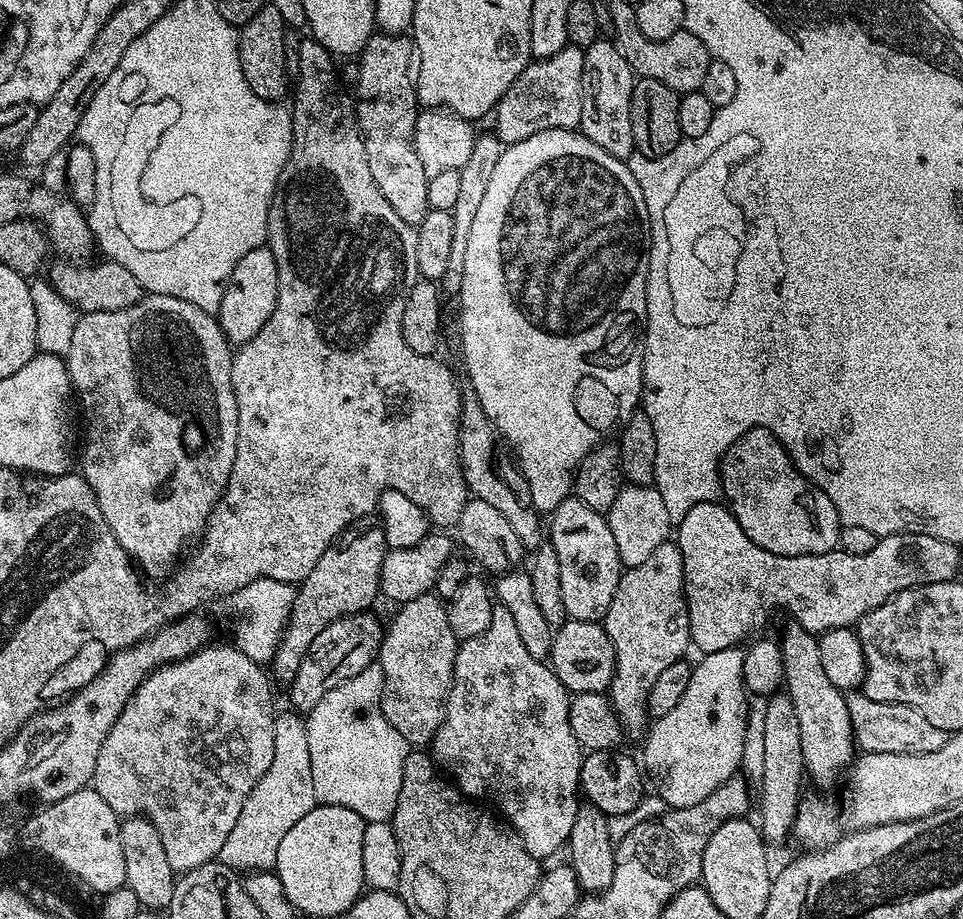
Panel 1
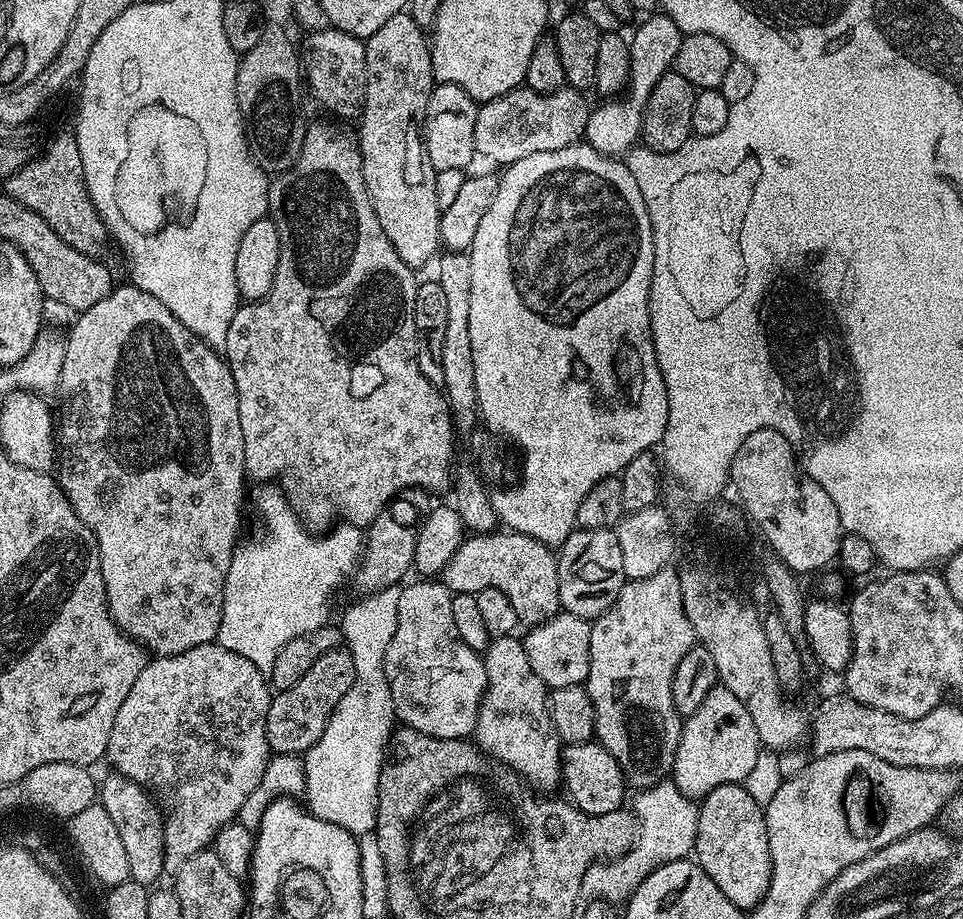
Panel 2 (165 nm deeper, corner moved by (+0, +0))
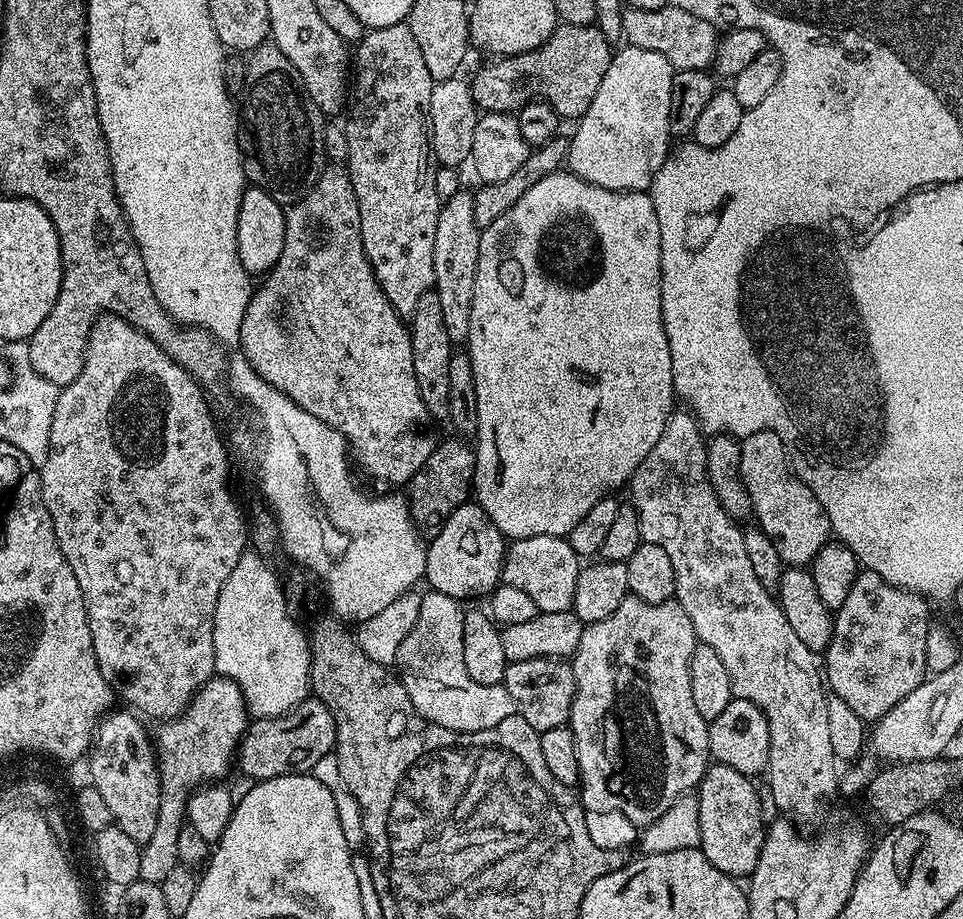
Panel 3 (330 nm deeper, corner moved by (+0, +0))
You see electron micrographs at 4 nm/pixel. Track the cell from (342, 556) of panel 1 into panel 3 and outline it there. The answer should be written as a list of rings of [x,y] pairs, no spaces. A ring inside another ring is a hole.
[[[441,439],[432,451],[430,466],[419,468],[407,485],[406,499],[412,510],[412,520],[421,533],[436,533],[444,525],[446,518],[450,518],[450,514],[458,510],[458,506],[469,503],[476,478],[476,454],[467,439],[455,439]]]

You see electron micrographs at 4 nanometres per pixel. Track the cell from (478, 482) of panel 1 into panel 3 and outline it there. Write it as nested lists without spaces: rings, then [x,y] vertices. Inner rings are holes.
[[[462,190],[454,198],[443,201],[438,214],[438,230],[434,230],[434,290],[442,305],[442,315],[446,322],[446,334],[450,334],[453,345],[465,343],[470,334],[470,306],[474,302],[474,274],[478,274],[478,254],[480,253],[480,233],[482,229],[474,222],[474,195]]]

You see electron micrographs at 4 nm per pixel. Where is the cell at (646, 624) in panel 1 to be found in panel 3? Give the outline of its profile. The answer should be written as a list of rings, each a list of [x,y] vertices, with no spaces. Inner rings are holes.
[[[629,594],[620,603],[618,610],[610,614],[610,618],[602,618],[602,622],[594,622],[585,627],[575,655],[570,660],[576,683],[570,727],[580,771],[579,801],[587,801],[587,805],[595,809],[620,808],[620,811],[627,812],[636,825],[647,826],[658,818],[662,818],[662,814],[666,814],[666,810],[674,806],[679,796],[691,793],[699,785],[700,779],[704,777],[704,770],[710,763],[710,753],[708,750],[709,721],[704,720],[702,714],[698,714],[698,709],[694,706],[694,698],[690,698],[690,654],[694,654],[697,643],[694,626],[690,618],[686,618],[686,610],[682,610],[682,606],[677,604],[675,599],[661,604],[651,604],[642,602],[642,598]]]

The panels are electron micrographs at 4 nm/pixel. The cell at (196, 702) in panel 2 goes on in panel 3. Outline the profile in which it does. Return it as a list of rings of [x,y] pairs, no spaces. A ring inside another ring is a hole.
[[[219,674],[213,675],[197,691],[196,697],[188,703],[180,716],[165,720],[159,725],[160,733],[154,736],[154,748],[158,753],[158,767],[160,770],[160,821],[154,826],[154,834],[150,834],[148,841],[140,849],[142,866],[140,879],[151,884],[160,884],[170,870],[180,863],[178,858],[178,834],[186,826],[188,799],[201,785],[223,781],[224,775],[234,768],[234,761],[238,756],[240,740],[250,723],[250,713],[244,695],[233,680],[226,679]]]

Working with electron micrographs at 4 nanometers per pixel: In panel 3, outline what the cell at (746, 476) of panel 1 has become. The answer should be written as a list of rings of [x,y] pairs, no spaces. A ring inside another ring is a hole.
[[[755,432],[740,440],[742,482],[750,494],[755,523],[774,542],[780,559],[788,566],[808,566],[830,539],[822,502],[796,475],[784,443],[773,432]]]

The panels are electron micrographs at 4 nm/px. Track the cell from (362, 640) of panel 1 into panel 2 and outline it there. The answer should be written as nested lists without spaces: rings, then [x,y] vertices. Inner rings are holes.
[[[339,647],[326,649],[289,688],[273,695],[266,714],[266,738],[275,755],[300,756],[322,738],[322,730],[326,728],[332,711],[355,681],[354,658],[347,647]]]

